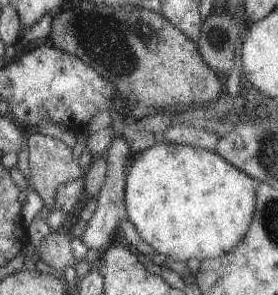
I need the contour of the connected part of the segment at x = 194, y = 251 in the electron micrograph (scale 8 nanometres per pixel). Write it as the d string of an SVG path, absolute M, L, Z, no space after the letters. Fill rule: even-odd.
M156 141L152 147L132 154L126 171L123 189L126 221L132 223L146 245L165 257L185 262L192 258L218 257L234 249L250 225L255 206L255 187L259 181L242 173L212 150Z

